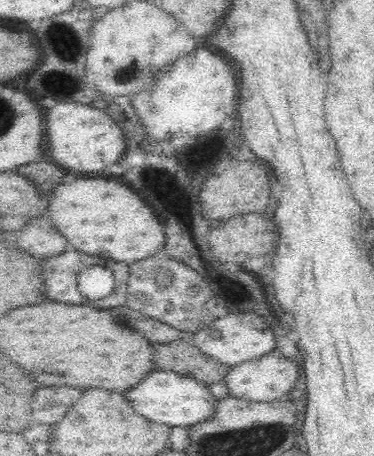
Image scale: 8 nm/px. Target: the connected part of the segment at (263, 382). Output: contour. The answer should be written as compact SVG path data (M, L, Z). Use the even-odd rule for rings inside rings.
M276 352L255 358L254 360L244 361L239 365L234 365L229 370L227 376L222 381L227 390L229 390L229 396L256 402L289 399L285 395L291 394L289 391L295 385L298 371L301 371L296 362L284 358Z

